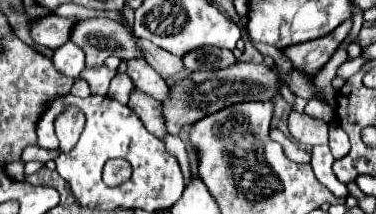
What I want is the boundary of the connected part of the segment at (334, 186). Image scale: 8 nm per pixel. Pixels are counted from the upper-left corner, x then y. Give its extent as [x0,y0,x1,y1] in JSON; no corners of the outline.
[311,146,347,198]

